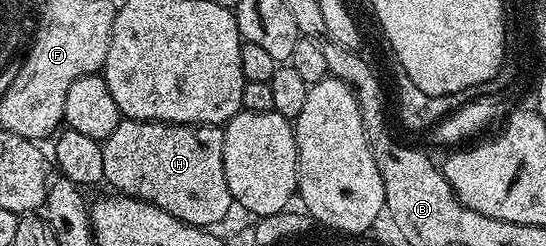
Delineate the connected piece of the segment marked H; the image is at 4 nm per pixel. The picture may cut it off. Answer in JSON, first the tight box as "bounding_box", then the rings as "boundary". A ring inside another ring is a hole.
{"bounding_box":[101,118,234,229],"boundary":[[[122,118],[119,125],[115,125],[115,133],[111,133],[101,144],[103,149],[103,173],[104,182],[110,183],[114,192],[129,195],[133,199],[141,199],[145,203],[154,203],[159,209],[171,213],[177,219],[189,223],[193,227],[204,227],[206,229],[216,228],[216,223],[221,223],[229,215],[229,210],[234,210],[233,195],[227,189],[227,177],[223,169],[223,137],[224,130],[217,125],[190,125],[187,123],[148,123],[138,119]]]}

